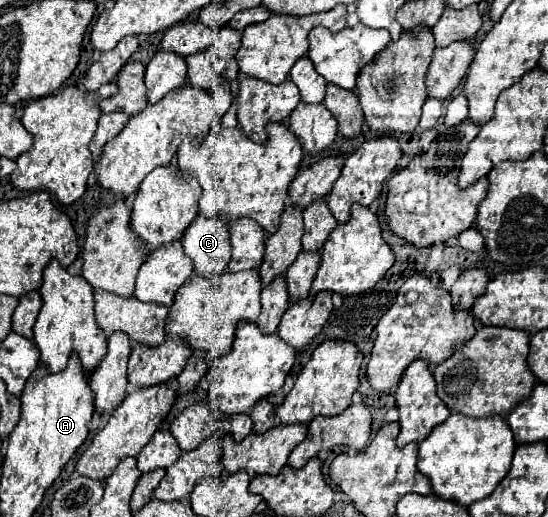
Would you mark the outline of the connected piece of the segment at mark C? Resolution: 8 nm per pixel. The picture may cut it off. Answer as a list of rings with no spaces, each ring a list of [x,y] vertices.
[[[199,214],[185,230],[181,242],[185,254],[193,260],[197,274],[211,278],[227,268],[229,232],[221,218],[207,218],[205,214]]]

